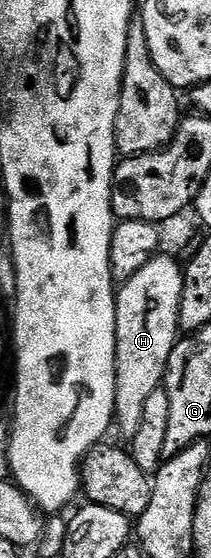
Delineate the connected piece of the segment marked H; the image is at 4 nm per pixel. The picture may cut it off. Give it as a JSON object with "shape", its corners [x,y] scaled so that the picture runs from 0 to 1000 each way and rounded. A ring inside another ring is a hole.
{"shape":[[[744,455],[630,496],[564,511],[550,527],[550,676],[540,677],[545,765],[569,765],[588,789],[616,792],[654,778],[692,719],[763,695],[806,649],[806,634],[858,600],[853,543],[872,518],[872,482],[848,464]]]}

